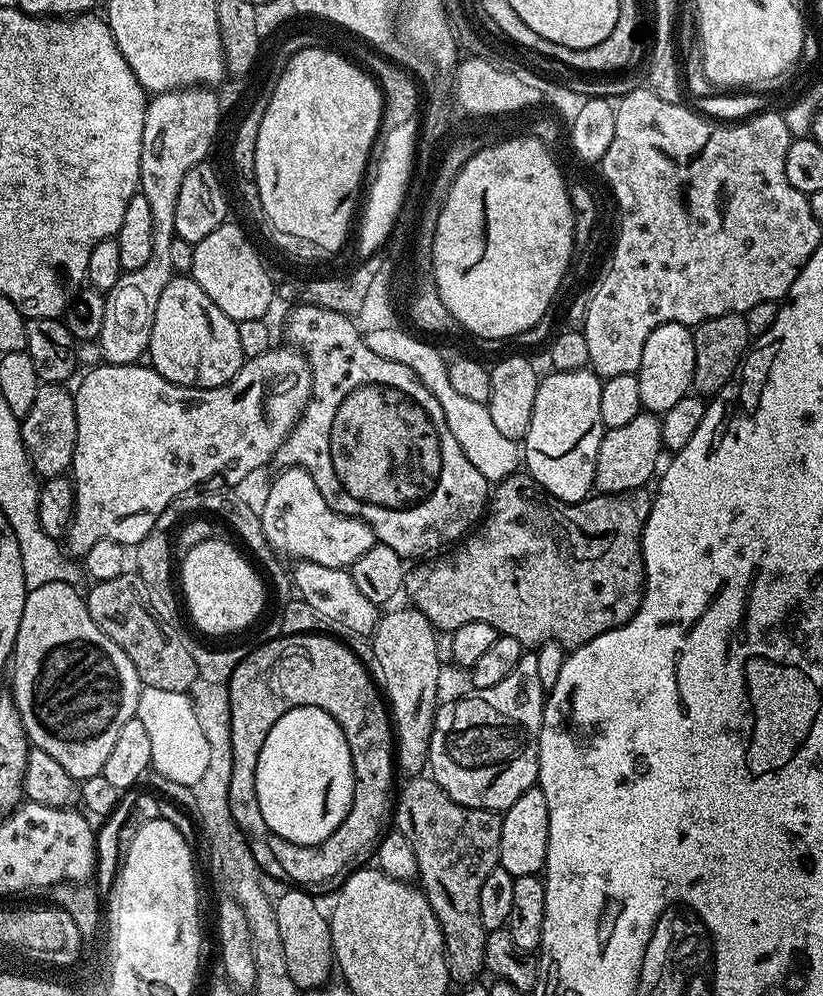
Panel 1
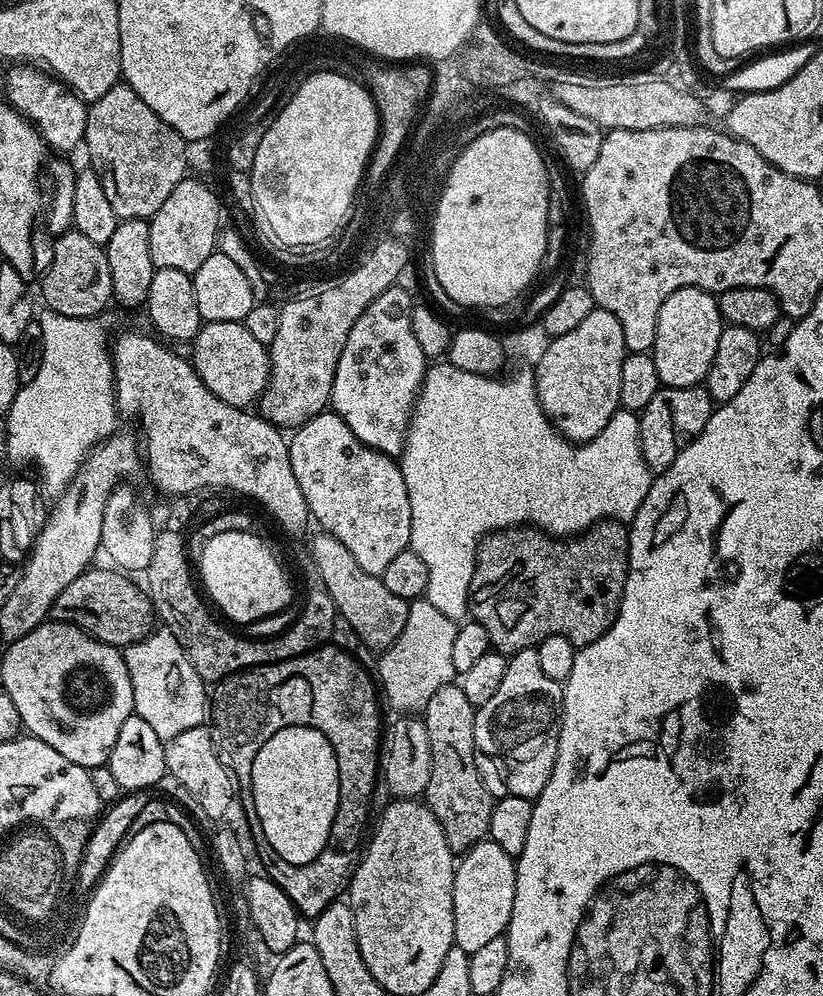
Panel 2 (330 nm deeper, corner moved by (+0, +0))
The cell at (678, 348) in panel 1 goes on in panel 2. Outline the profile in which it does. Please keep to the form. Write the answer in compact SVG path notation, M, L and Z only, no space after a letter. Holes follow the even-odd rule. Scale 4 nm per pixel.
M701 288L674 290L674 294L662 302L662 310L658 310L658 326L650 353L661 385L689 388L707 381L710 362L714 362L714 350L718 350L718 338L722 338L724 327L726 321L720 313L720 301L713 293Z

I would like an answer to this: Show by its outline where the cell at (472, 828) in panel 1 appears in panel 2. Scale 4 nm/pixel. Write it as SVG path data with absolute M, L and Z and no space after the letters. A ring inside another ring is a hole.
M456 682L442 686L422 709L426 734L430 734L430 754L432 755L430 786L426 786L422 800L428 805L429 810L434 814L434 818L438 818L438 822L442 826L442 834L446 834L446 842L456 854L467 852L472 845L488 836L490 814L494 803L494 798L486 790L476 765L476 747L474 746L476 709L466 699L466 694L462 694L460 685Z

